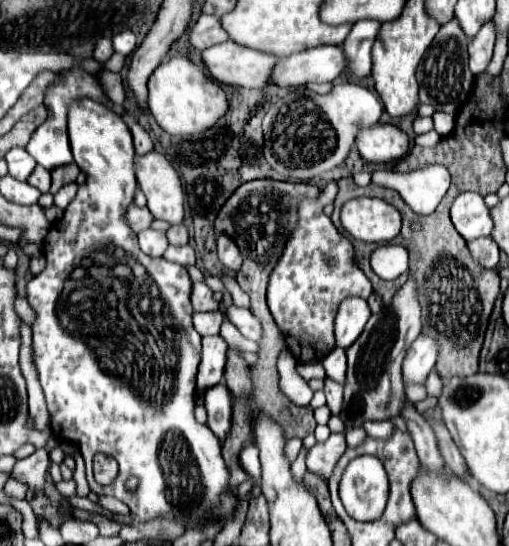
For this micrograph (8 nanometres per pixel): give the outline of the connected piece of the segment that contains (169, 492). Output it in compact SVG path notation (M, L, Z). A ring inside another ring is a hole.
M80 97L80 99L72 101L70 109L68 109L68 135L70 135L70 147L72 147L74 161L80 167L80 171L86 173L86 183L78 189L78 195L74 197L74 201L64 211L64 217L51 224L42 248L48 265L40 275L36 275L28 283L28 303L36 311L36 323L32 327L34 363L36 363L36 369L38 369L40 385L42 385L44 395L46 395L46 403L48 403L48 411L50 411L50 419L52 419L52 431L56 433L56 437L68 439L68 441L72 441L80 447L80 453L82 453L84 463L86 463L86 477L88 477L90 489L96 495L110 495L110 497L126 503L130 507L130 511L138 517L138 521L154 521L158 517L168 517L172 513L172 519L178 521L184 529L194 529L194 527L200 527L202 523L210 523L210 521L226 525L226 523L234 521L242 497L238 495L236 487L230 487L230 469L228 469L228 465L222 457L220 439L210 431L208 425L202 425L194 419L196 373L198 373L198 363L200 363L200 335L196 333L196 329L192 325L192 313L194 313L194 309L190 305L192 281L190 281L190 277L188 277L188 273L182 265L170 263L162 257L156 259L156 257L144 255L138 247L136 235L122 221L122 215L124 215L126 207L132 203L134 191L136 191L132 135L130 135L128 125L122 121L122 117L118 113L114 113L110 107L106 107L104 103L98 103L90 97ZM96 453L106 453L106 455L110 455L118 461L120 471L118 471L118 477L114 479L112 485L102 487L94 481L94 477L92 477L92 459L94 459ZM130 477L138 479L138 487L134 491L126 489L126 481Z

